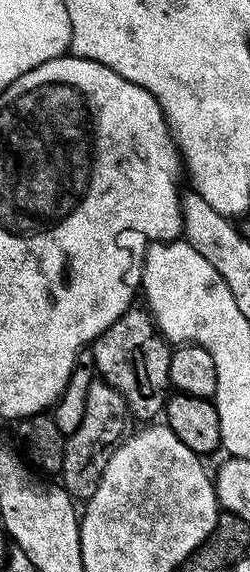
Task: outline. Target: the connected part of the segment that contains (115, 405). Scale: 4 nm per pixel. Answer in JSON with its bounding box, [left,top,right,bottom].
[60,379,130,499]

